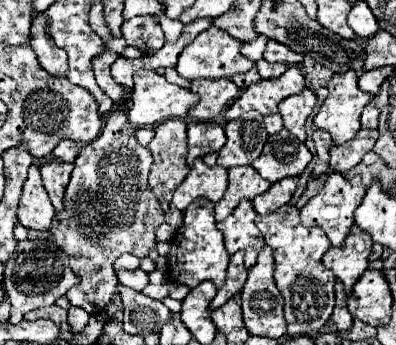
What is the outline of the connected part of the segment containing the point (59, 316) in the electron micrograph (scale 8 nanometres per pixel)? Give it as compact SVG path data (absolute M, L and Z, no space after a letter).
M48 306L48 308L38 308L38 310L32 310L28 314L24 314L26 320L40 320L40 318L48 318L52 320L54 324L60 324L60 322L66 322L66 310L60 308L60 306Z

